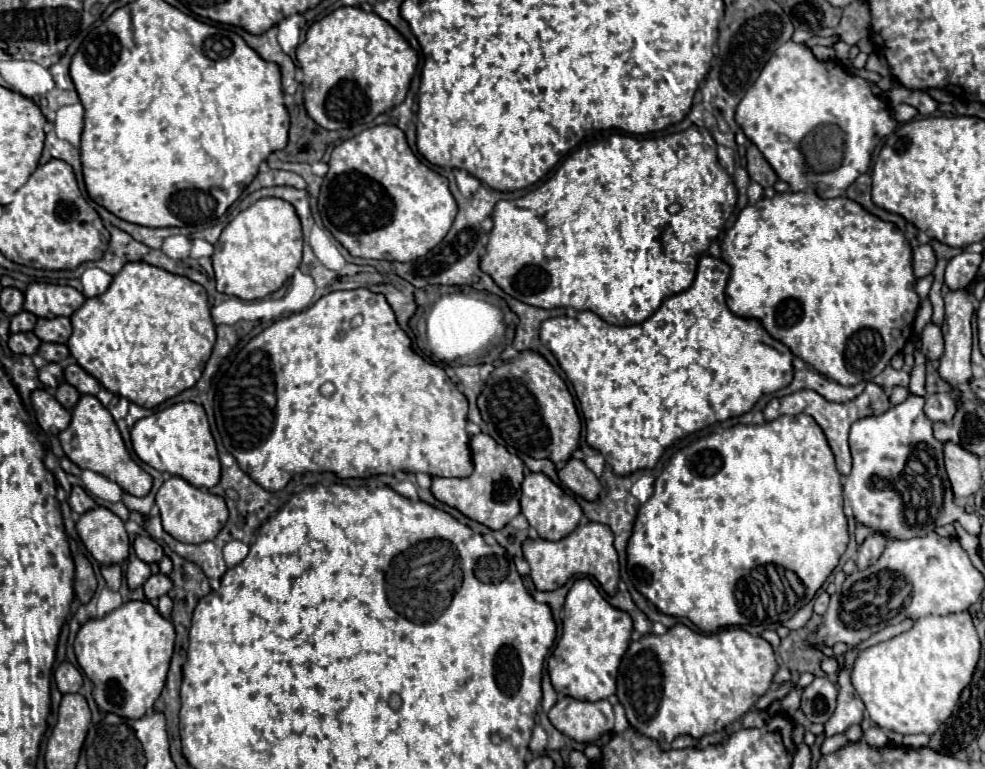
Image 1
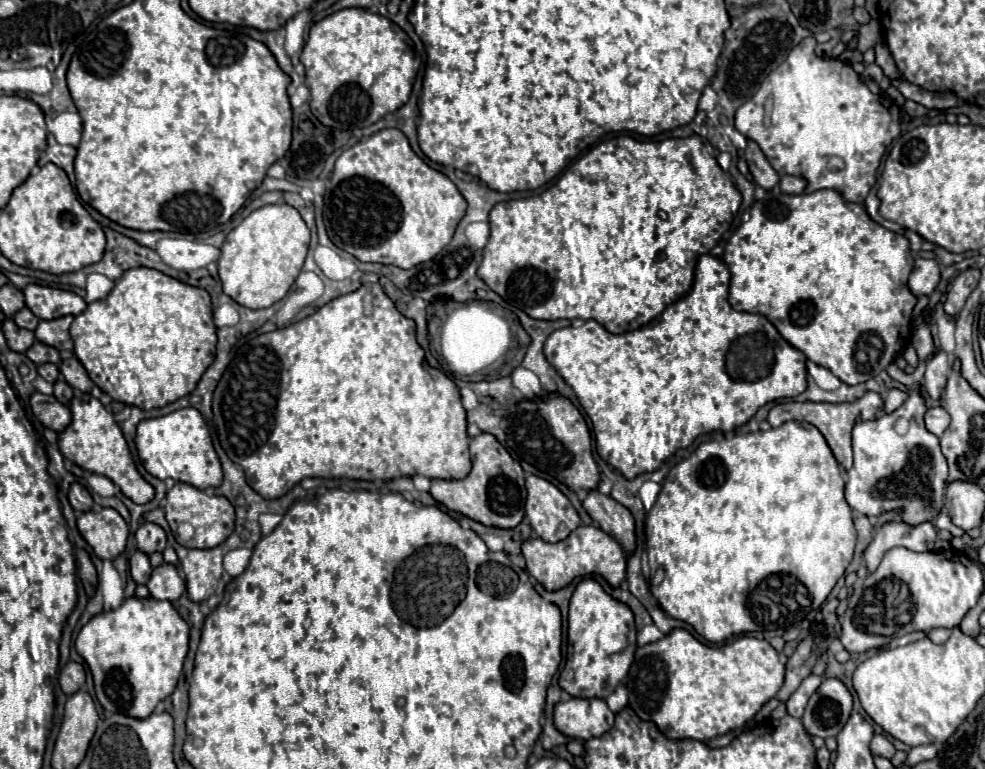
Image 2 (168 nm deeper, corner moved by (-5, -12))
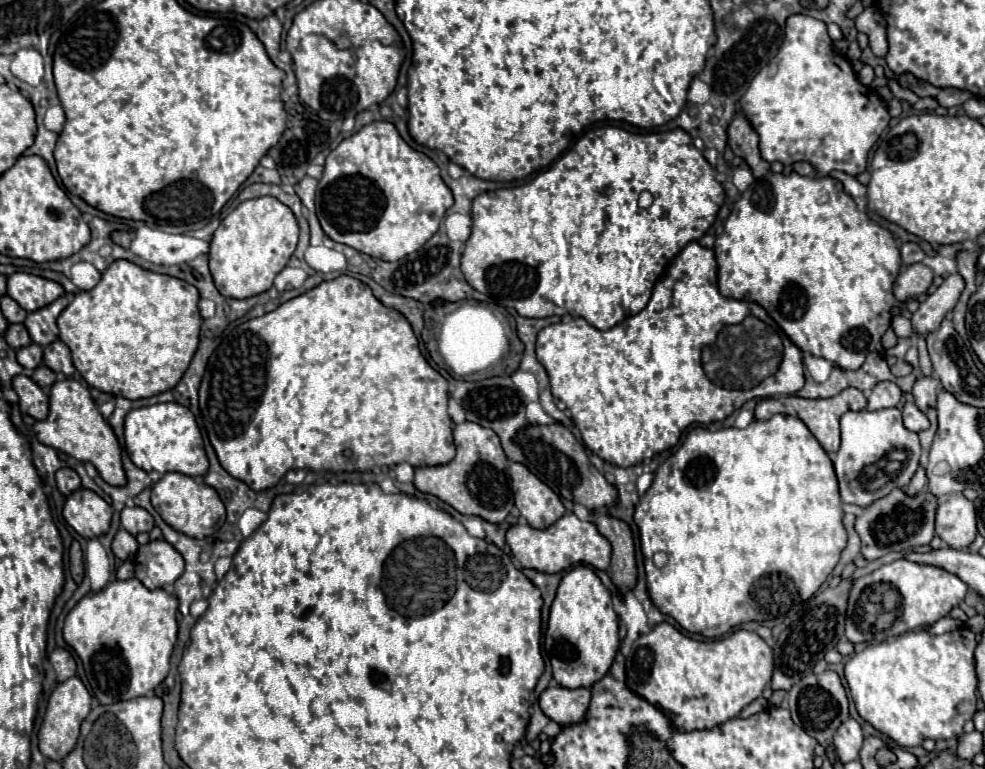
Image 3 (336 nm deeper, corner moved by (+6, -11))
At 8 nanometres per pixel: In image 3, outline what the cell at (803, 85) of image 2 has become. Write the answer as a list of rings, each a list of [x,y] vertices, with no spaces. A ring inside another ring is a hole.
[[[793,15],[785,27],[783,45],[751,81],[749,89],[737,103],[737,111],[747,117],[751,127],[759,135],[759,151],[767,163],[779,161],[781,165],[807,161],[813,165],[817,177],[827,177],[831,171],[843,171],[857,177],[867,167],[869,149],[875,145],[883,129],[889,125],[891,117],[887,113],[885,101],[871,89],[857,81],[849,59],[835,53],[833,43],[827,35],[827,25],[807,15]]]

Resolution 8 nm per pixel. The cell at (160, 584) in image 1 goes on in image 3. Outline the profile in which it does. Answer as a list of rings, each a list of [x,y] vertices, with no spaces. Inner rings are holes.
[[[151,541],[141,545],[135,559],[135,577],[147,589],[173,585],[183,573],[183,557],[167,541]]]

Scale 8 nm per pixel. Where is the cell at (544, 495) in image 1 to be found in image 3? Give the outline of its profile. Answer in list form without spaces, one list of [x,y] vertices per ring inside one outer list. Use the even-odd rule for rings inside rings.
[[[511,463],[509,475],[513,481],[515,505],[531,527],[543,531],[565,515],[565,507],[559,497],[525,465]]]

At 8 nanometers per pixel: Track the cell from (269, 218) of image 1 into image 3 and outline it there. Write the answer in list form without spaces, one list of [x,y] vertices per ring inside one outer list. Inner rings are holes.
[[[275,197],[249,199],[235,207],[217,227],[211,239],[209,269],[215,287],[223,297],[247,299],[273,287],[277,273],[289,263],[299,239],[299,225],[293,211]]]

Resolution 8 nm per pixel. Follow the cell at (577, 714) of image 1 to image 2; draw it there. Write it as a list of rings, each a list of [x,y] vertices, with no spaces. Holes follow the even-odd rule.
[[[568,698],[554,708],[554,726],[568,738],[594,738],[608,732],[614,712],[602,698]]]

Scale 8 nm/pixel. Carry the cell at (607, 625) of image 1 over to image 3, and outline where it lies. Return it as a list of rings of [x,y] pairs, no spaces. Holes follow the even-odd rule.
[[[573,567],[561,579],[545,633],[545,651],[551,661],[553,679],[557,685],[567,689],[593,687],[609,671],[619,645],[619,617],[615,613],[611,593],[589,567]]]

